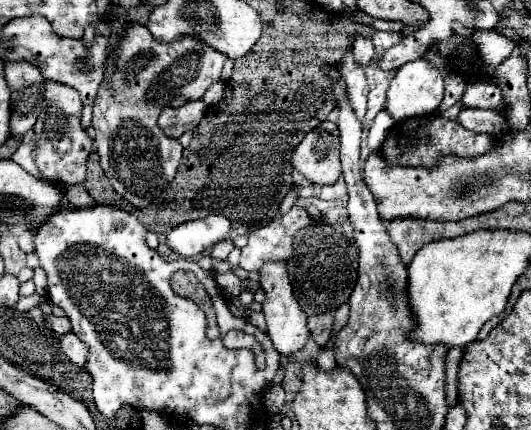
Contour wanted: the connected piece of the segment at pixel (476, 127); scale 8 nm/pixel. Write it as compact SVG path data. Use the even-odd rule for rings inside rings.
M462 108L458 122L472 132L484 132L488 136L502 138L508 132L508 124L504 116L496 110L476 110L476 108Z

